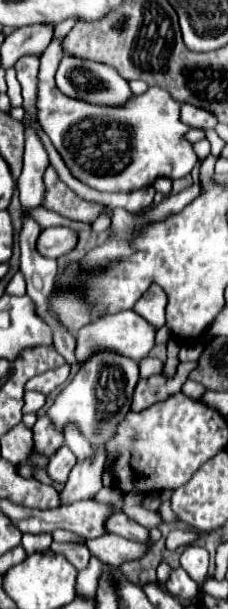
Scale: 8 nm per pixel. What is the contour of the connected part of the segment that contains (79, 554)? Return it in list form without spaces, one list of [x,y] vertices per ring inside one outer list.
[[[51,542],[49,548],[53,552],[57,552],[57,554],[67,556],[73,562],[73,566],[77,566],[79,570],[83,570],[87,566],[89,556],[91,556],[85,544],[59,544],[59,542]]]

